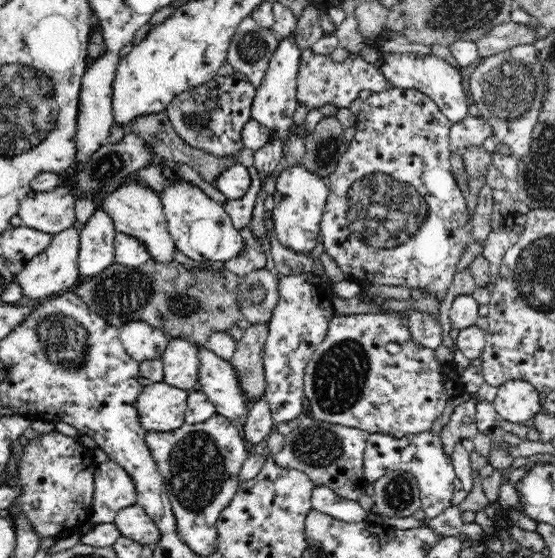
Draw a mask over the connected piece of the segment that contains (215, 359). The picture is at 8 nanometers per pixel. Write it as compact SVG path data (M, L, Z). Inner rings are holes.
M199 345L199 385L217 414L233 422L248 416L249 403L236 369L226 359Z

